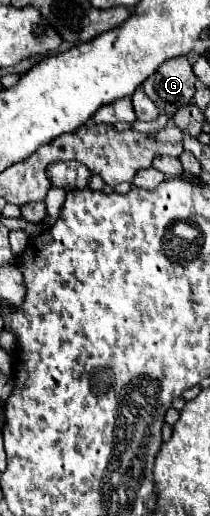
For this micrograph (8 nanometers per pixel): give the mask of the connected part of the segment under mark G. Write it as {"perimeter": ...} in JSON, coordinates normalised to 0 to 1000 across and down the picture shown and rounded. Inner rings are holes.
{"perimeter":[[[829,110],[829,114],[800,114],[790,122],[771,122],[733,145],[714,145],[686,165],[676,165],[686,180],[743,200],[743,207],[771,215],[771,219],[810,219],[829,223],[857,207],[886,207],[914,200],[914,188],[924,188],[924,138],[914,138],[914,126],[895,118],[895,110]]]}

